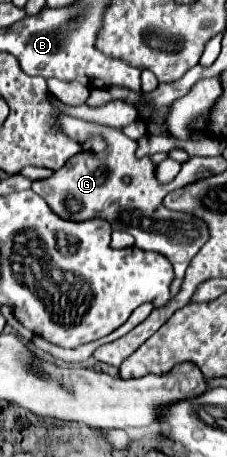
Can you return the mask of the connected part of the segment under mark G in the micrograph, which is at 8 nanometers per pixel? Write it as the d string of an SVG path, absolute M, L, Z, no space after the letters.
M121 133L119 149L107 149L103 153L79 151L51 177L43 181L33 181L32 190L41 195L47 201L47 205L63 219L69 219L69 221L83 221L83 219L95 219L95 217L107 219L113 229L119 229L119 231L113 231L113 241L111 241L113 249L133 247L133 237L135 237L135 243L139 249L165 255L175 269L175 279L181 279L193 255L209 239L209 229L205 221L193 223L193 219L183 227L163 225L161 201L167 193L175 191L177 187L173 187L173 183L167 183L167 185L159 183L155 177L157 165L151 161L151 155L145 155L139 159L135 151L137 151L137 141L131 141Z

